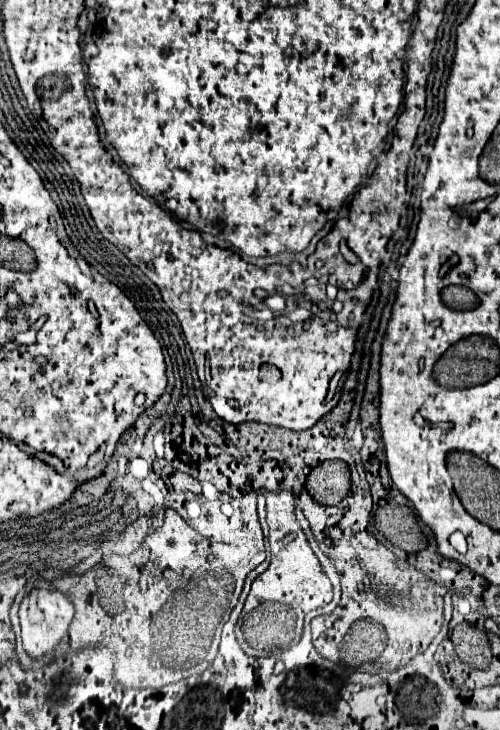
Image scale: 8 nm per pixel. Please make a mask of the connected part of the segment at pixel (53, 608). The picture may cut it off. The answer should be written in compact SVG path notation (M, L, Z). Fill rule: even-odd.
M31 589L19 607L19 619L21 619L21 639L23 639L23 647L31 657L41 657L47 651L51 651L61 637L67 633L69 623L73 619L75 607L69 599L67 593L59 591L59 589Z

